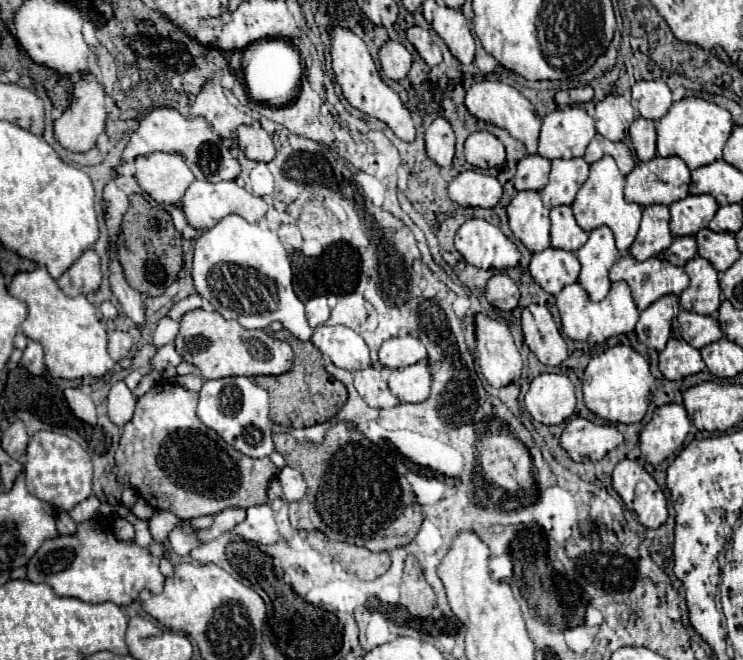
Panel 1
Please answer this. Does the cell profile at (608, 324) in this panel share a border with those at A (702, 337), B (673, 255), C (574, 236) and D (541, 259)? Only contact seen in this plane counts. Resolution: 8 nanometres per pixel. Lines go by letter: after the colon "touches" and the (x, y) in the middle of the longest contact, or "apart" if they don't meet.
A: apart
B: apart
C: apart
D: touches (564, 286)

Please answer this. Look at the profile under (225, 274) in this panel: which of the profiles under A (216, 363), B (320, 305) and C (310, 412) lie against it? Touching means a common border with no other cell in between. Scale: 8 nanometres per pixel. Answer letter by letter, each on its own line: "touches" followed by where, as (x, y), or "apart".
A: touches (237, 321)
B: touches (306, 317)
C: touches (295, 336)

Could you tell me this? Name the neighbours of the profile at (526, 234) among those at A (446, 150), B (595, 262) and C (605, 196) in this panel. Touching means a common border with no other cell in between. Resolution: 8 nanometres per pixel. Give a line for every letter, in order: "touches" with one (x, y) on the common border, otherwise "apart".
A: apart
B: apart
C: apart

